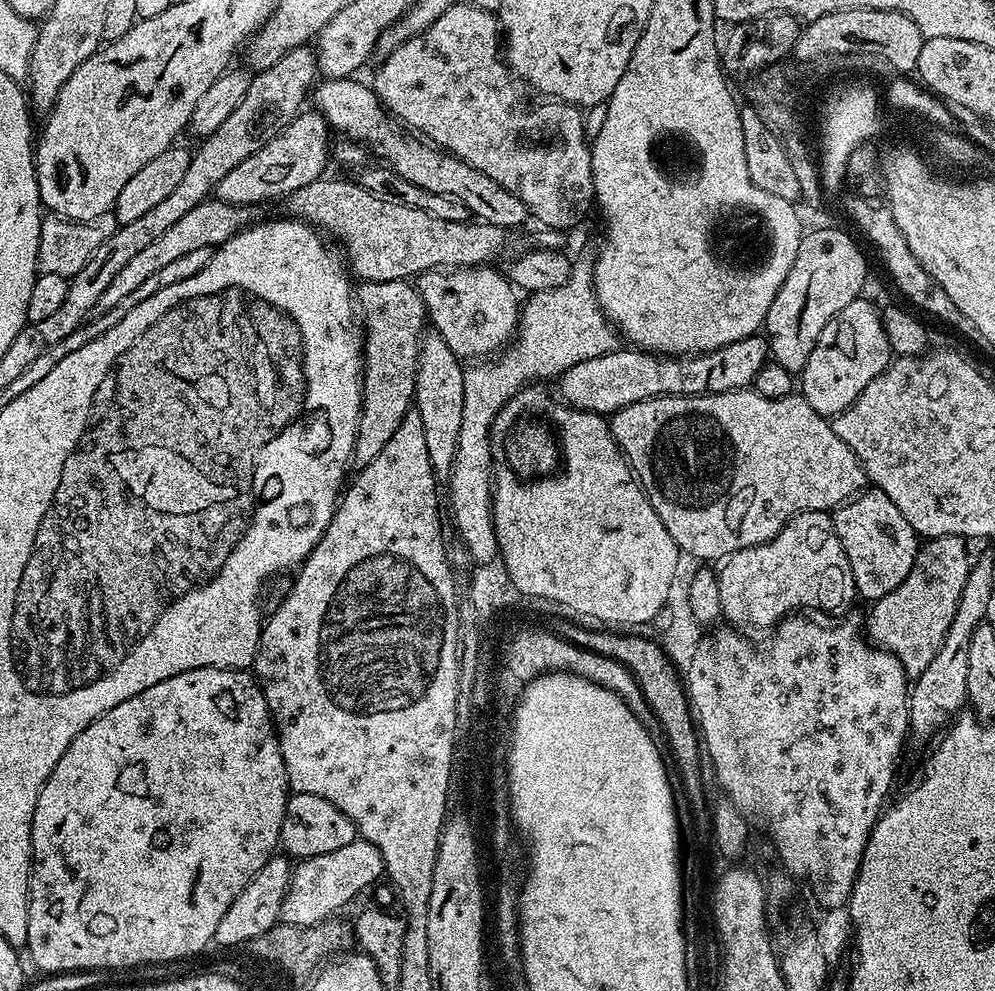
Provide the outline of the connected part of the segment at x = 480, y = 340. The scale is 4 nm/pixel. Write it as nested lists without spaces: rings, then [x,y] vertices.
[[[492,266],[431,268],[425,272],[419,272],[414,277],[416,289],[424,303],[424,311],[431,327],[446,340],[446,345],[461,361],[476,362],[481,358],[491,357],[499,353],[515,337],[520,319],[518,300],[516,304],[518,292],[503,271],[495,272],[494,269],[495,267]]]

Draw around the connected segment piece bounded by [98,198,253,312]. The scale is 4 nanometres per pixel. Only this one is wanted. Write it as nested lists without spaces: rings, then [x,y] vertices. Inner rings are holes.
[[[209,198],[198,206],[194,206],[194,210],[189,210],[179,222],[174,222],[174,226],[168,227],[156,241],[150,242],[150,246],[145,246],[135,258],[130,258],[130,262],[126,262],[126,266],[122,266],[122,270],[118,270],[118,274],[114,274],[110,286],[106,286],[106,290],[102,294],[98,305],[99,311],[108,312],[114,306],[118,306],[118,302],[122,302],[122,298],[127,298],[134,290],[138,290],[138,286],[142,286],[142,282],[146,282],[146,278],[158,274],[158,270],[162,270],[162,266],[166,266],[169,262],[183,258],[184,255],[199,248],[215,249],[224,244],[233,234],[241,232],[253,219],[252,212],[251,207],[227,204],[225,200],[215,198]]]

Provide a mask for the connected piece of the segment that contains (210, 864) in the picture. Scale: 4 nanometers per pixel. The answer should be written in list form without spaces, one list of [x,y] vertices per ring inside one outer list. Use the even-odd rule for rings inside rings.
[[[195,668],[186,670],[182,674],[174,674],[146,690],[142,694],[134,694],[134,698],[126,698],[126,702],[118,702],[114,710],[106,710],[97,720],[91,720],[70,742],[66,754],[58,758],[58,766],[46,778],[42,786],[42,794],[38,794],[38,806],[34,810],[32,819],[32,870],[30,873],[30,883],[28,885],[28,942],[26,952],[32,955],[32,960],[44,972],[76,972],[79,968],[132,968],[135,964],[160,964],[163,960],[184,960],[187,956],[192,956],[195,952],[200,952],[209,943],[215,941],[218,922],[222,922],[222,914],[230,910],[230,902],[242,894],[242,890],[262,870],[262,866],[268,864],[269,858],[277,851],[280,842],[280,831],[282,830],[282,818],[286,810],[286,802],[290,795],[288,786],[288,775],[286,766],[282,758],[280,740],[276,736],[276,729],[272,723],[272,714],[268,711],[268,703],[264,700],[264,692],[259,683],[247,671],[233,670],[231,668]]]

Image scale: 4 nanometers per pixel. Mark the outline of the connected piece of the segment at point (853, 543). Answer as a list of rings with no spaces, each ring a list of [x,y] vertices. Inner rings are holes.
[[[865,490],[835,509],[831,518],[838,542],[842,542],[842,550],[846,550],[857,593],[865,596],[868,602],[875,602],[890,594],[890,590],[898,590],[902,578],[910,574],[910,566],[914,566],[918,551],[917,534],[910,522],[902,518],[902,510],[898,510],[886,494]]]

